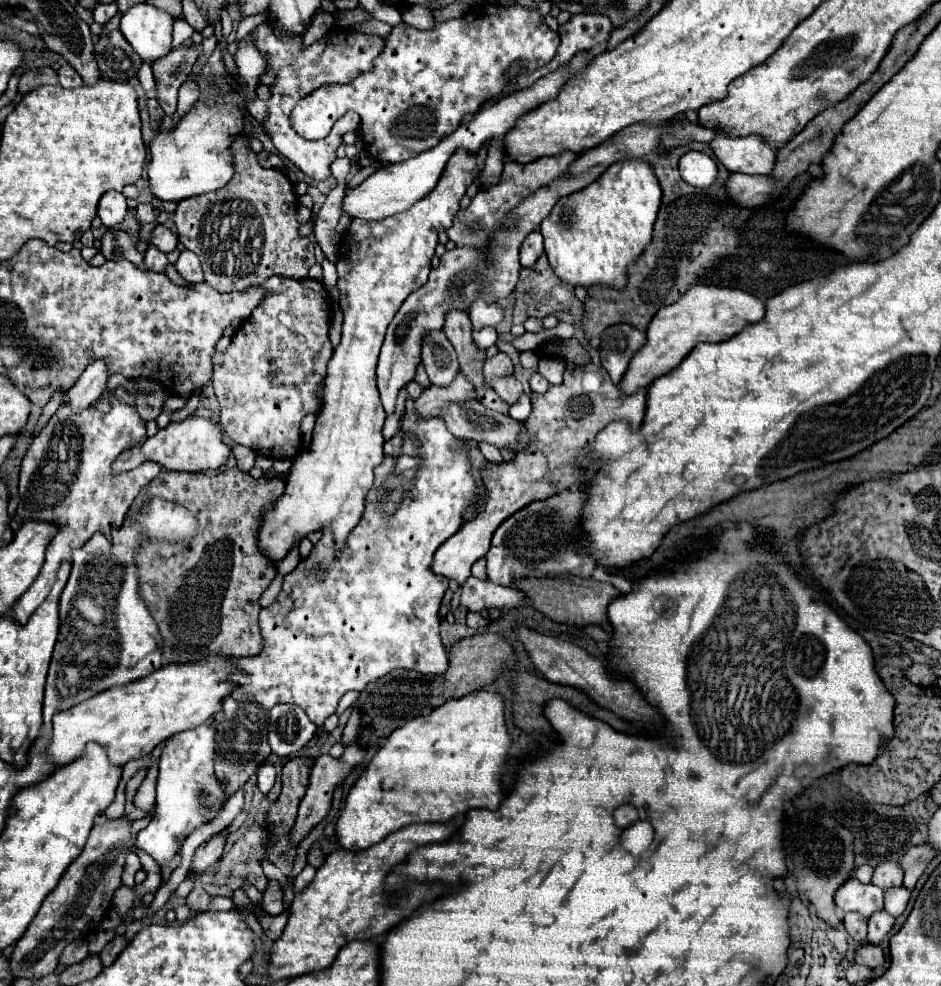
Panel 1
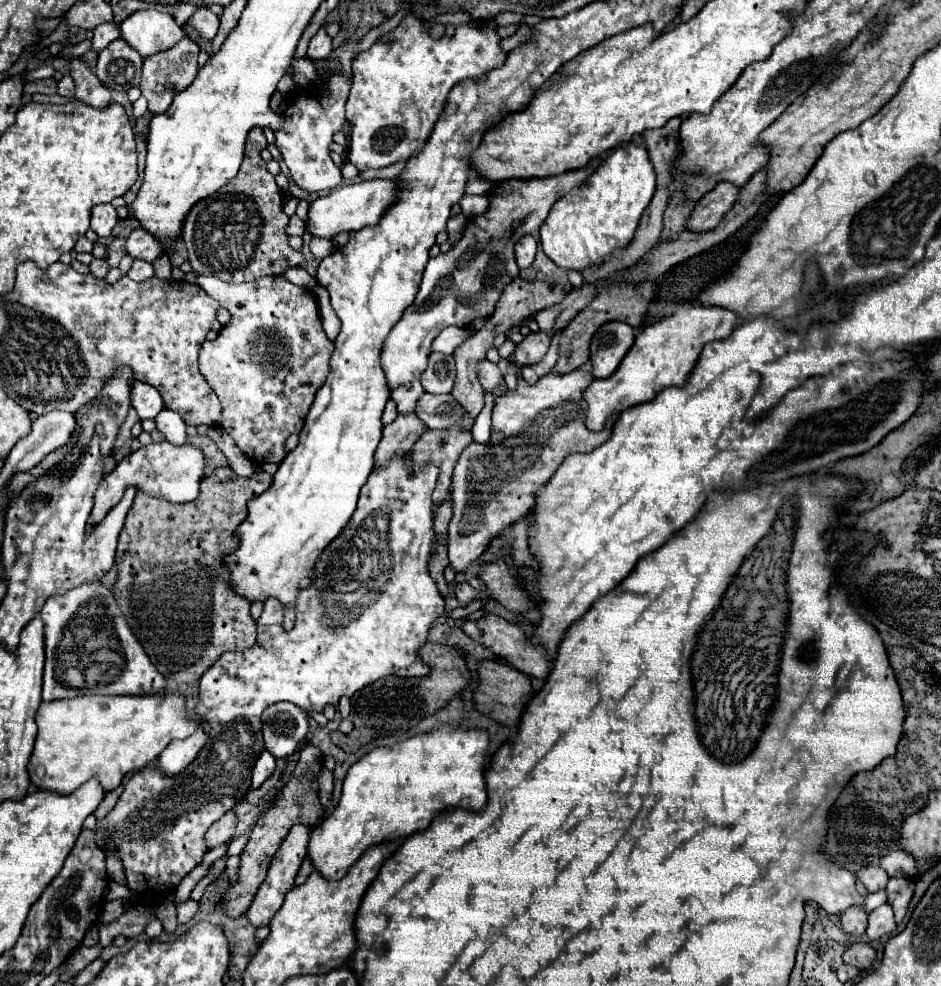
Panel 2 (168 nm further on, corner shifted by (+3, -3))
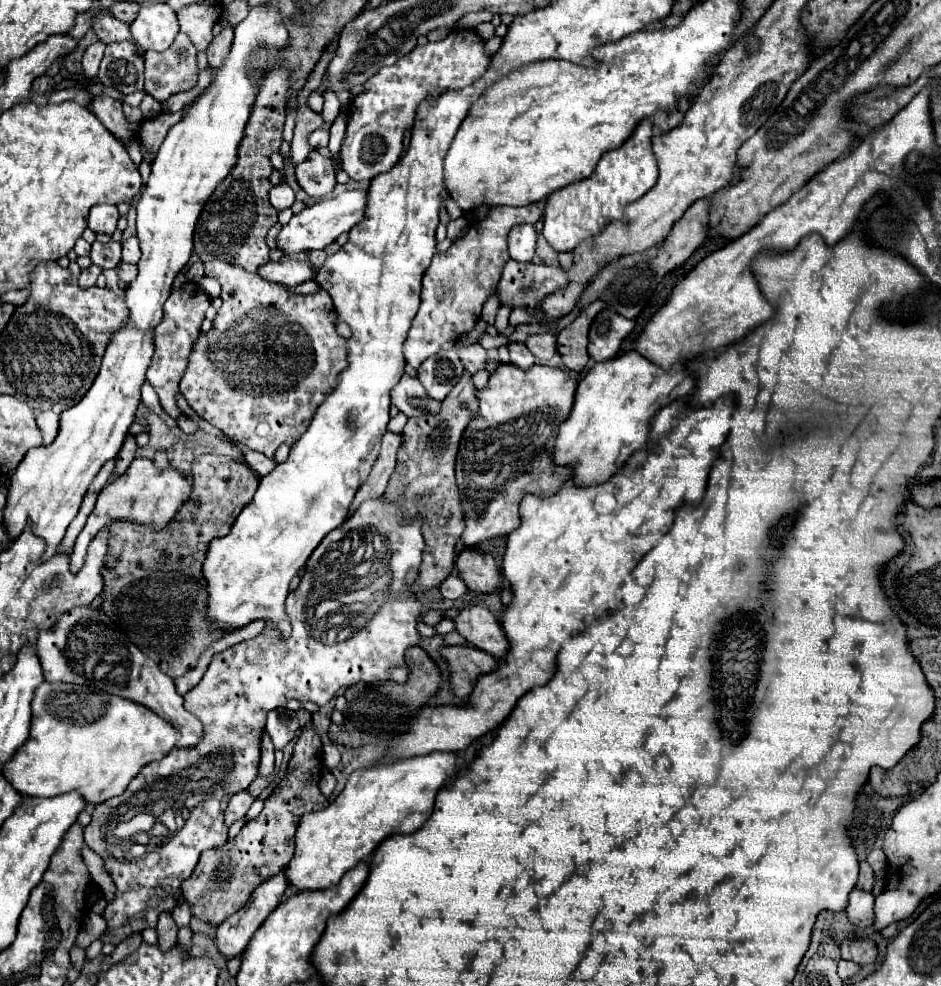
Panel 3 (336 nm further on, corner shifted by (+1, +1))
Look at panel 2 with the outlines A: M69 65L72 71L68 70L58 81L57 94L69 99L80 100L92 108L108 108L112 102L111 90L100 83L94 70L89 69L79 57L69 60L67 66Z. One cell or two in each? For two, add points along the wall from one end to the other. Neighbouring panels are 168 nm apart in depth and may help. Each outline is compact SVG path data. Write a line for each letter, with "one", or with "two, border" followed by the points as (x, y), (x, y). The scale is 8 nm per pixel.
A: two, border (66, 73), (74, 83), (75, 98)

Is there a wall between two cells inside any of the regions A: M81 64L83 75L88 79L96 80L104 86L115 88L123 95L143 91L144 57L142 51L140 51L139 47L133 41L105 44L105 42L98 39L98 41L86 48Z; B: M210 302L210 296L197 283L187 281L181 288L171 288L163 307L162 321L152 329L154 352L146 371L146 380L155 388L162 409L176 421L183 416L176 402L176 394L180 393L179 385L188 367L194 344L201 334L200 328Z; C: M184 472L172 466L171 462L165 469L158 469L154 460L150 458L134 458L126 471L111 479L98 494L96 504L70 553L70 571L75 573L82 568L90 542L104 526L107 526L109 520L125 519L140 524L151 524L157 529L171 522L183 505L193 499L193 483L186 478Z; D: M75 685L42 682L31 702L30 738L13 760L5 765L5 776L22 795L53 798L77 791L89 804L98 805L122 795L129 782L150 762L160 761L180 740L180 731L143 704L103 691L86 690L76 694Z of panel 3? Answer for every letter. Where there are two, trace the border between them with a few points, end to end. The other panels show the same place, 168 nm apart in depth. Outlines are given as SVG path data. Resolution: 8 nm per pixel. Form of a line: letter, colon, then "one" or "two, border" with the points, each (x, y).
A: two, border (107, 44), (96, 72), (96, 79)
B: one
C: one
D: one

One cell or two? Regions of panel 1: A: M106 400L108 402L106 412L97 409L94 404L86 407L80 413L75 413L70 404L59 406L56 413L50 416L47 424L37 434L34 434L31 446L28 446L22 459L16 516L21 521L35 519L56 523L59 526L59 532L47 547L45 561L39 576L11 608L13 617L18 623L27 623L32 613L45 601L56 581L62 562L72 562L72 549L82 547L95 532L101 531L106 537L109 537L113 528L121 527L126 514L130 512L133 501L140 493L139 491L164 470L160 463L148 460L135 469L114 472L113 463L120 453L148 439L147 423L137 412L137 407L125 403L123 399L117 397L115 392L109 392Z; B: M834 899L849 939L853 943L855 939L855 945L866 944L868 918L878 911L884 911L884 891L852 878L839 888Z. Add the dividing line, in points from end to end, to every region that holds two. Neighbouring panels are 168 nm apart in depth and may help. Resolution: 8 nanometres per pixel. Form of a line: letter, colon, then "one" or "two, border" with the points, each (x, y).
A: one
B: two, border (842, 914), (847, 911), (855, 911), (868, 917)

